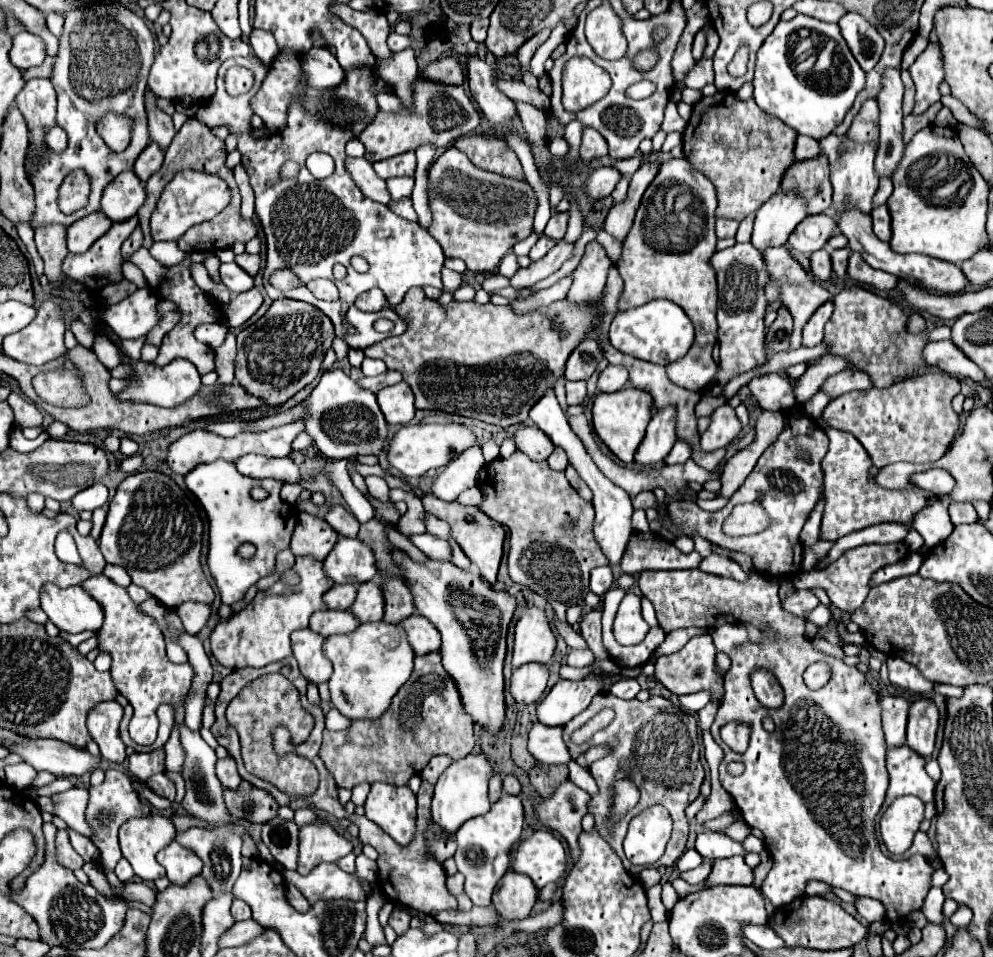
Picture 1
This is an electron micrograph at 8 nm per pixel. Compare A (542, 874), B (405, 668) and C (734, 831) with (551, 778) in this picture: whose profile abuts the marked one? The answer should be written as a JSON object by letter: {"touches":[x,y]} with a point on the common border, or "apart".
{"A":"apart","B":"apart","C":"apart"}

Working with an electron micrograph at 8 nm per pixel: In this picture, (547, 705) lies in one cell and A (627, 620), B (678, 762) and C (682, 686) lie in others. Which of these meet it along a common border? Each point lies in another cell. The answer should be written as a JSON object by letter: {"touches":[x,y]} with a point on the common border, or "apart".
{"A":"apart","B":{"touches":[586,707]},"C":"apart"}

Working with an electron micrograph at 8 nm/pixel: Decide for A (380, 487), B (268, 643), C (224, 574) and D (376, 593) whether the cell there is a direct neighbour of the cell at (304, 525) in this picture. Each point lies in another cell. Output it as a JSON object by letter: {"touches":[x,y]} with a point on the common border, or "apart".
{"A":"apart","B":{"touches":[310,555]},"C":{"touches":[293,532]},"D":"apart"}

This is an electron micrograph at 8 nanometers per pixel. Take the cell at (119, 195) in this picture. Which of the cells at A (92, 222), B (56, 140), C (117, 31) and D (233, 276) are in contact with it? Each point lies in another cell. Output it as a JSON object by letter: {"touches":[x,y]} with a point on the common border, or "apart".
{"A":{"touches":[107,215]},"B":"apart","C":{"touches":[109,183]},"D":"apart"}

